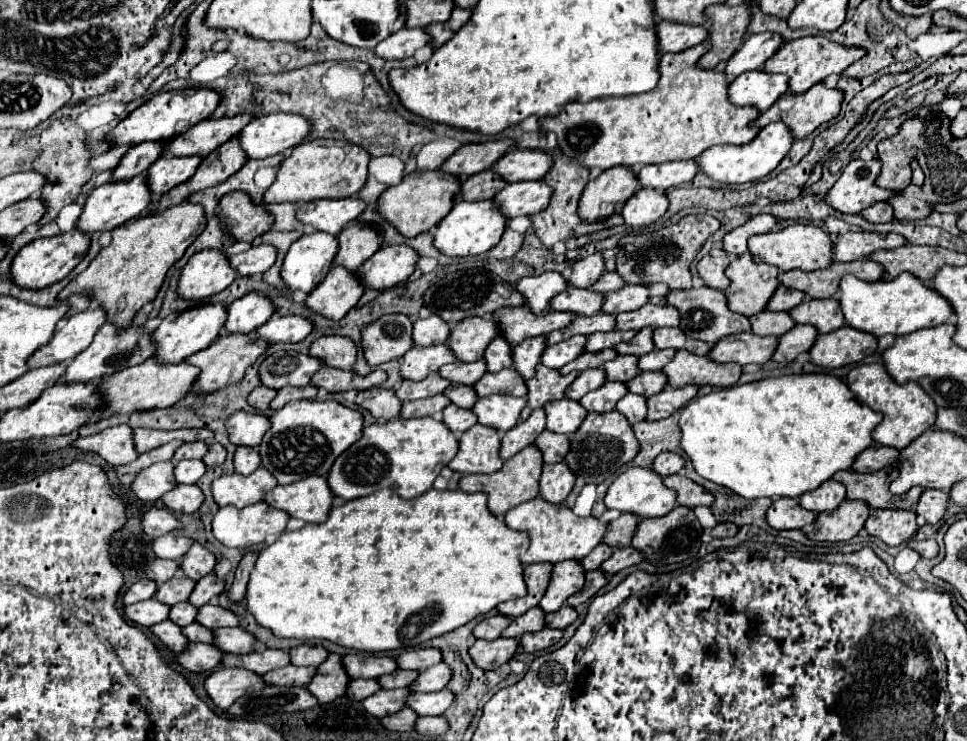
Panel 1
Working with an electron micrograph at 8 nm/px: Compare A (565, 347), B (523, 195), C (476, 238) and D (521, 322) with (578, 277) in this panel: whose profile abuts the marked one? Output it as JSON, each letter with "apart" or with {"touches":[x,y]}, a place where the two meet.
{"A":"apart","B":"apart","C":"apart","D":"apart"}

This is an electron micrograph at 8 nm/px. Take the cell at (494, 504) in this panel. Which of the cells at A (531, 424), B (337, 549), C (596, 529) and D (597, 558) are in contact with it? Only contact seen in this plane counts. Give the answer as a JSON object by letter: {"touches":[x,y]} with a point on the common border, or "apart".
{"A":{"touches":[519,450]},"B":{"touches":[486,501]},"C":{"touches":[520,503]},"D":"apart"}

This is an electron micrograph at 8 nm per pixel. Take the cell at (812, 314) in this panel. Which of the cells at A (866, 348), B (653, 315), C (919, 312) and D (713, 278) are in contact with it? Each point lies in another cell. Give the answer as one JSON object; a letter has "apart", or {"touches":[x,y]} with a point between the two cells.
{"A":{"touches":[832,330]},"B":"apart","C":{"touches":[841,309]},"D":"apart"}

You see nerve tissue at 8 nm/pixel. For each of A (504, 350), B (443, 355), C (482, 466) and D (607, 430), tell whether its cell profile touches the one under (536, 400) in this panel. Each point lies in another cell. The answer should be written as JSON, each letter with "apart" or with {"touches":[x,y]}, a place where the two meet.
{"A":"apart","B":"apart","C":"apart","D":"apart"}

